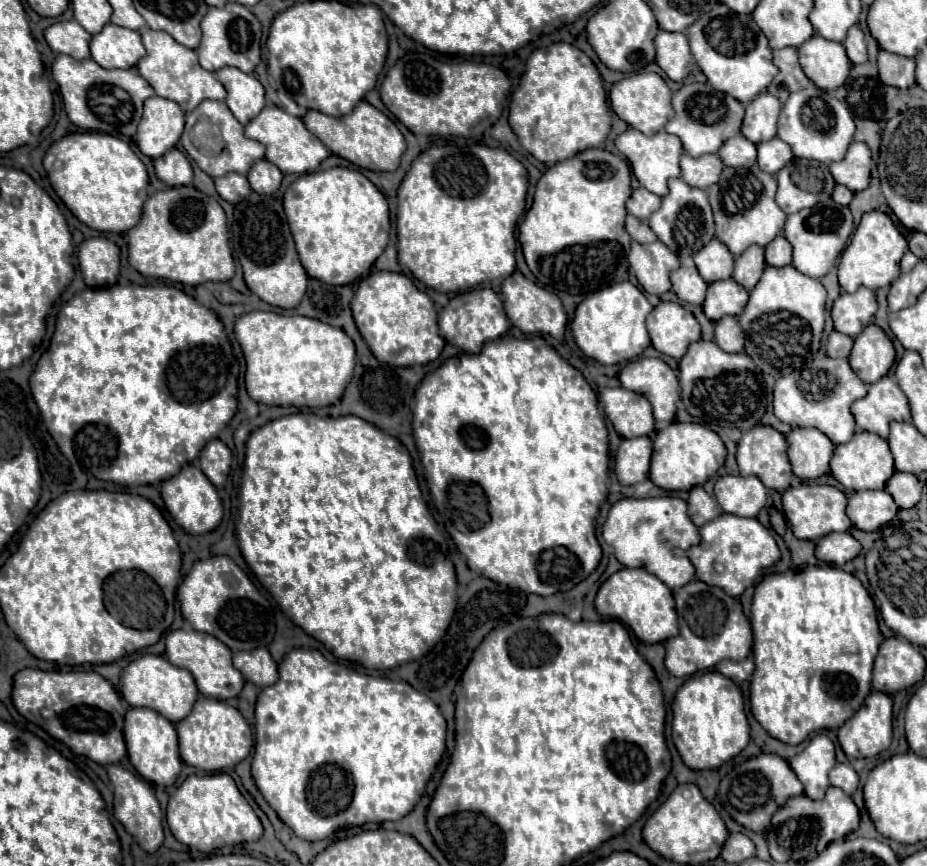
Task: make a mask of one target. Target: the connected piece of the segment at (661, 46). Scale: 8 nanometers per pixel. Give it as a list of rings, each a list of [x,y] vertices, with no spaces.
[[[659,30],[655,36],[657,46],[657,64],[671,80],[683,80],[695,66],[695,60],[689,52],[687,36],[683,32]]]

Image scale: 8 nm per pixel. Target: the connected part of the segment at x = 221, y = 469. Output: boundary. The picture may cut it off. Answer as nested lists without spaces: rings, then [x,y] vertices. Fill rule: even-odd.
[[[211,440],[203,450],[201,450],[201,456],[199,456],[199,464],[201,464],[201,470],[207,474],[207,478],[217,486],[221,488],[229,476],[229,470],[231,470],[231,460],[233,460],[233,454],[231,450],[219,440]]]

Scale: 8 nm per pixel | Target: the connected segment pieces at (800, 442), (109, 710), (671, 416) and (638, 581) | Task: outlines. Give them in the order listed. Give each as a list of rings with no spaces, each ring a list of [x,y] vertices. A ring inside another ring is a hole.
[[[793,428],[787,434],[787,442],[795,476],[813,480],[829,474],[829,460],[835,444],[827,438],[827,434],[817,428]]]
[[[25,668],[13,678],[13,704],[23,718],[65,742],[75,754],[83,754],[97,764],[107,766],[119,762],[127,754],[123,738],[123,702],[113,684],[97,672],[45,672]],[[41,708],[53,710],[55,716],[43,718]]]
[[[637,358],[631,360],[619,372],[621,386],[643,394],[651,406],[659,424],[675,420],[679,402],[679,380],[675,372],[661,358]]]
[[[623,568],[611,574],[597,592],[595,608],[601,616],[615,618],[621,624],[629,626],[633,634],[645,644],[665,642],[667,638],[679,634],[679,622],[671,590],[643,568]]]

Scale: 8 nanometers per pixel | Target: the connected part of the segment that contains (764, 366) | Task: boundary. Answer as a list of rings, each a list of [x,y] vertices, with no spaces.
[[[795,266],[765,268],[763,278],[757,282],[739,316],[739,324],[747,338],[745,352],[751,354],[763,374],[779,378],[791,370],[799,370],[803,362],[817,354],[825,322],[825,300],[825,286],[817,278],[801,274]]]

